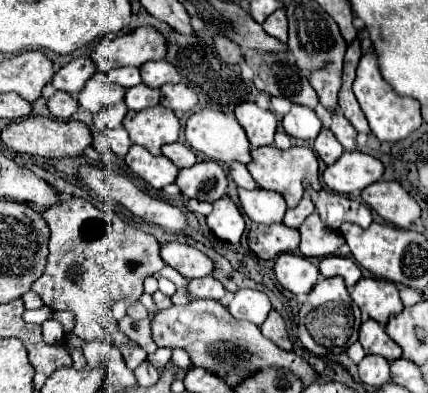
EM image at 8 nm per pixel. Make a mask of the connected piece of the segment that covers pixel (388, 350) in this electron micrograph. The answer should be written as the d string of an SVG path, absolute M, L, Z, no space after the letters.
M367 320L359 328L359 342L365 354L379 354L389 362L401 358L401 348L387 336L385 328L379 322Z

